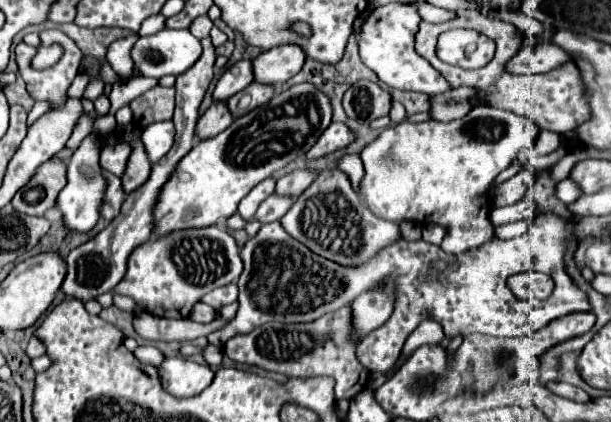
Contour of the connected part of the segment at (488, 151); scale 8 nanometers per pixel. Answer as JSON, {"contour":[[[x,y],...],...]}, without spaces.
{"contour":[[[475,105],[463,119],[449,123],[435,119],[425,123],[403,121],[395,127],[387,127],[361,151],[365,177],[361,179],[357,193],[361,201],[371,209],[371,213],[381,219],[395,223],[413,221],[419,225],[441,225],[447,231],[441,247],[447,253],[461,253],[467,251],[467,247],[477,247],[493,237],[493,225],[489,221],[491,185],[495,177],[511,165],[521,149],[535,143],[537,133],[539,127],[531,119],[485,105]]]}

